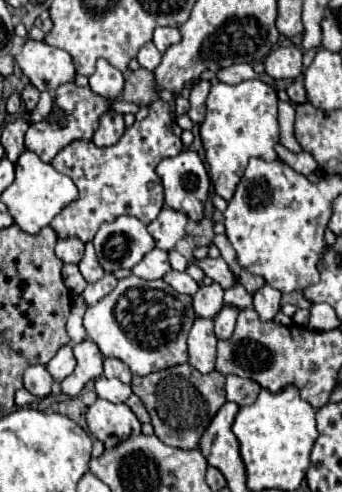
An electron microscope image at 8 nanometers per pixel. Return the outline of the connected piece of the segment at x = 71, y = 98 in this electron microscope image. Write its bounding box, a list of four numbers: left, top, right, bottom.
[24,83,112,163]

